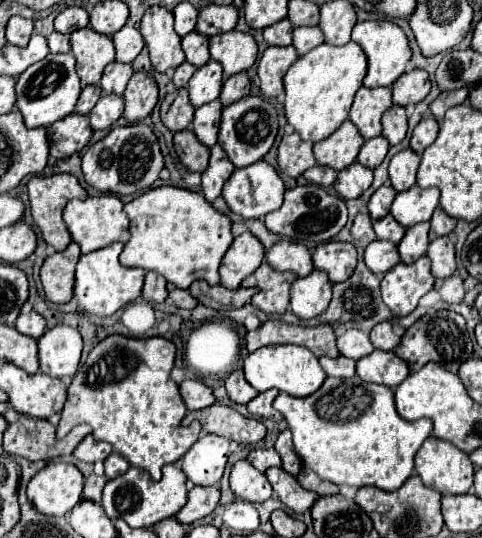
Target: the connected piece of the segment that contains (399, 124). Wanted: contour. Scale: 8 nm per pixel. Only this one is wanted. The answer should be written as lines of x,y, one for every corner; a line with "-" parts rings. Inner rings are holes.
391,106
385,114
383,114
383,136
389,140
391,146
399,144
405,134
407,134
407,116
405,116
405,108
403,106

